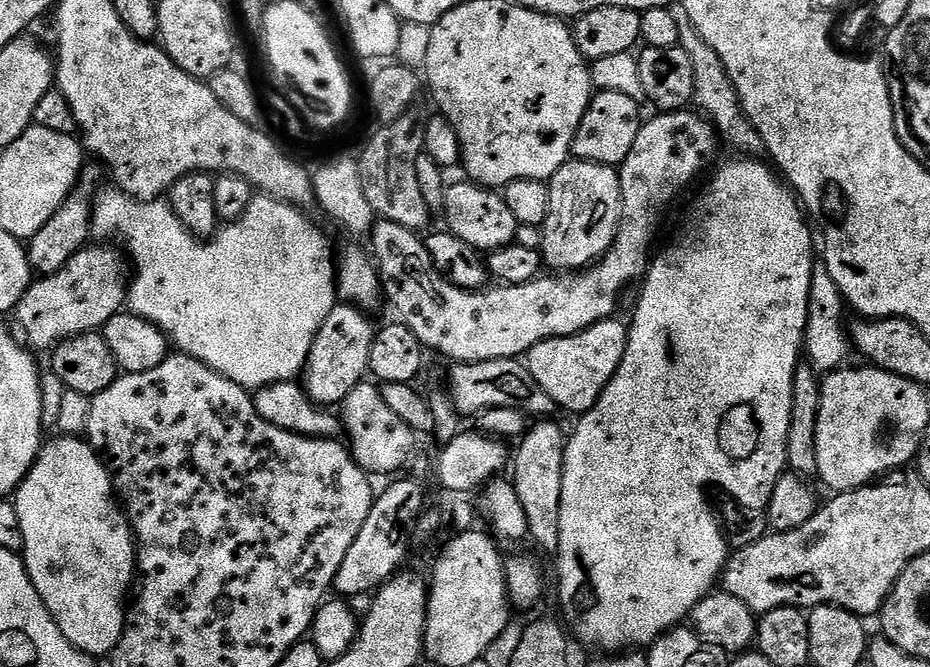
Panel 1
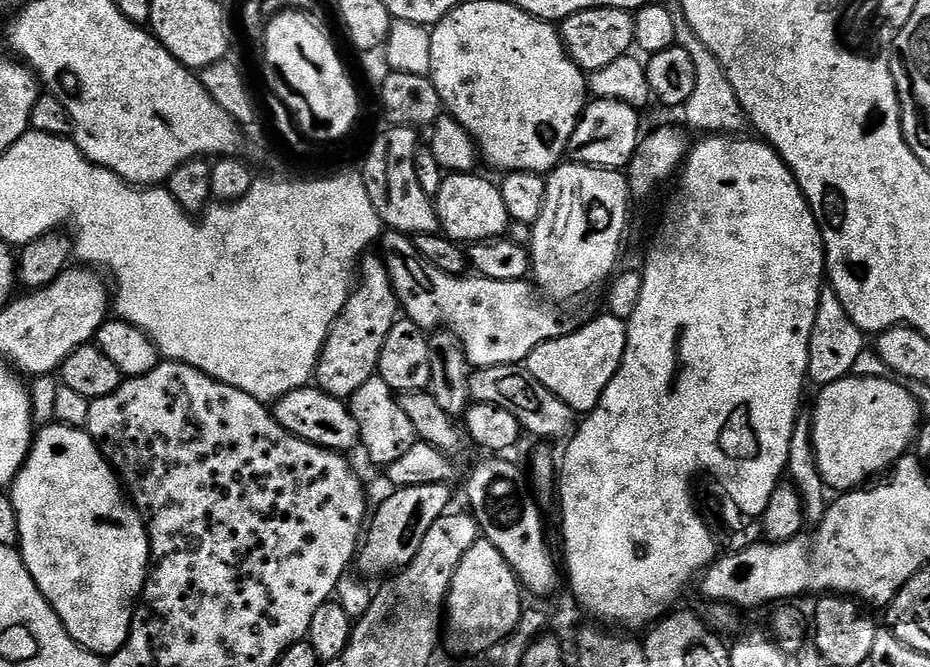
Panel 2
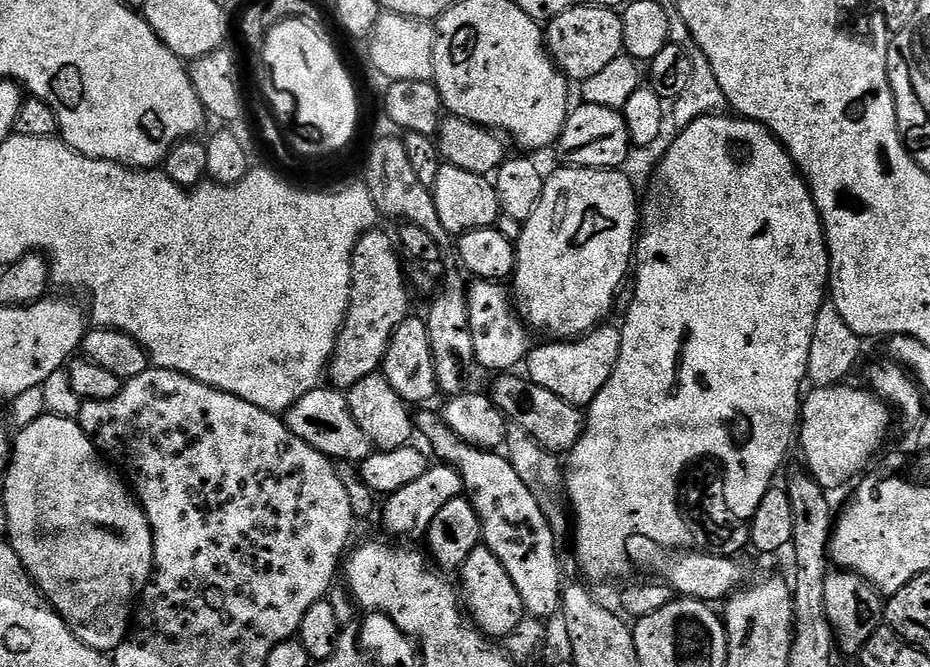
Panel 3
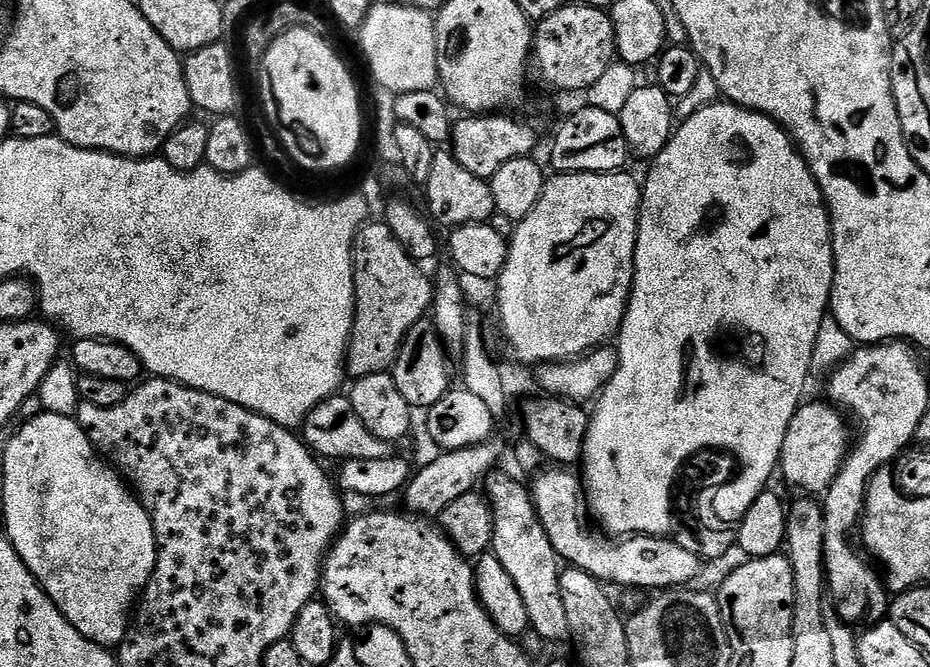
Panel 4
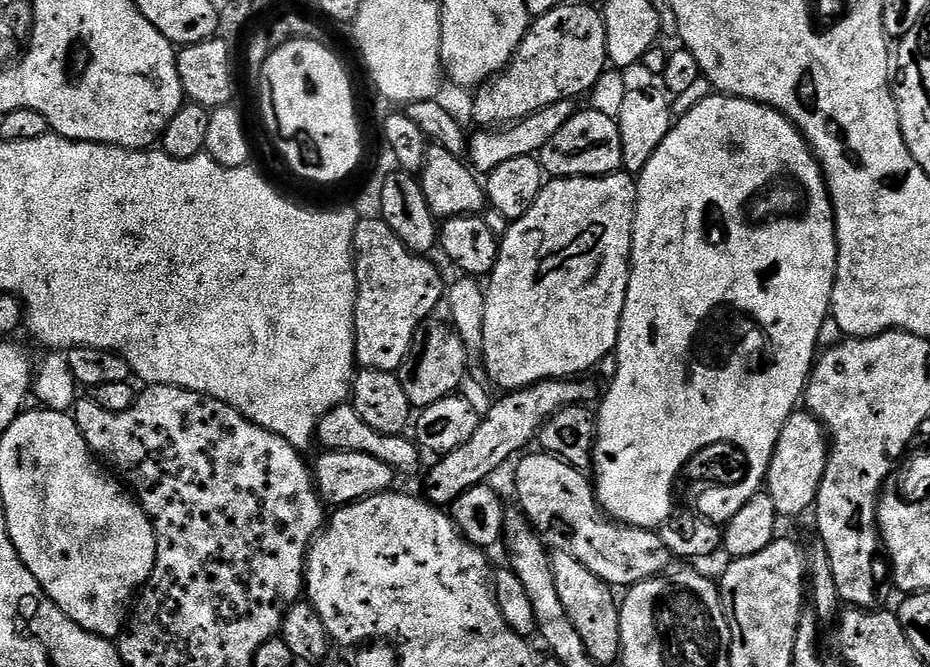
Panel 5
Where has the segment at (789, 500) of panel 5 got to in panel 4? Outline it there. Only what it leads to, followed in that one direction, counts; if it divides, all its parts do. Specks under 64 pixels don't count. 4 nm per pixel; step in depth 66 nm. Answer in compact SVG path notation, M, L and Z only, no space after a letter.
M801 403L790 422L790 430L786 430L786 442L782 442L779 475L784 475L788 484L801 488L804 494L820 494L831 486L834 478L844 465L844 458L850 451L848 432L844 429L845 413L831 403Z

